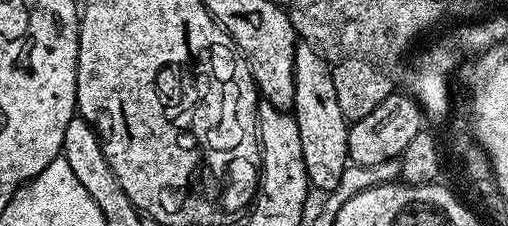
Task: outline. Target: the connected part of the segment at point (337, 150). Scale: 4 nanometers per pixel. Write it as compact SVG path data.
M307 44L296 47L294 56L294 104L292 110L296 115L298 124L298 137L302 139L302 160L306 160L306 172L313 191L324 190L331 192L338 186L342 179L343 170L350 165L348 156L348 127L347 118L342 116L342 108L338 108L338 96L334 92L334 76L329 59L320 54L316 49Z

